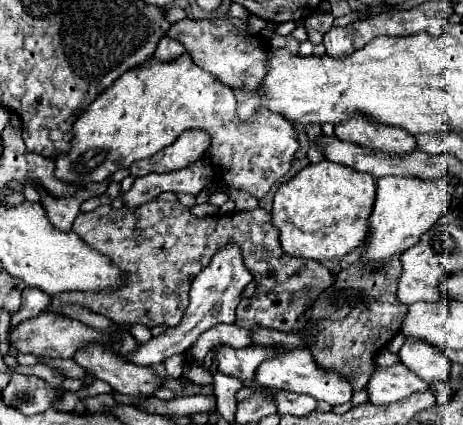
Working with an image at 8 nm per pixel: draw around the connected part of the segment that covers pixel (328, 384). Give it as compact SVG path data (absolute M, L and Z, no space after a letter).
M304 347L304 349L278 349L278 357L264 361L260 365L260 369L256 371L256 379L258 385L268 385L274 389L284 389L284 391L292 391L292 393L306 393L312 395L320 401L326 401L330 405L340 405L340 403L348 403L352 399L352 383L342 377L336 371L328 371L328 369L320 369L320 365L316 363L316 359L312 357L312 353Z

